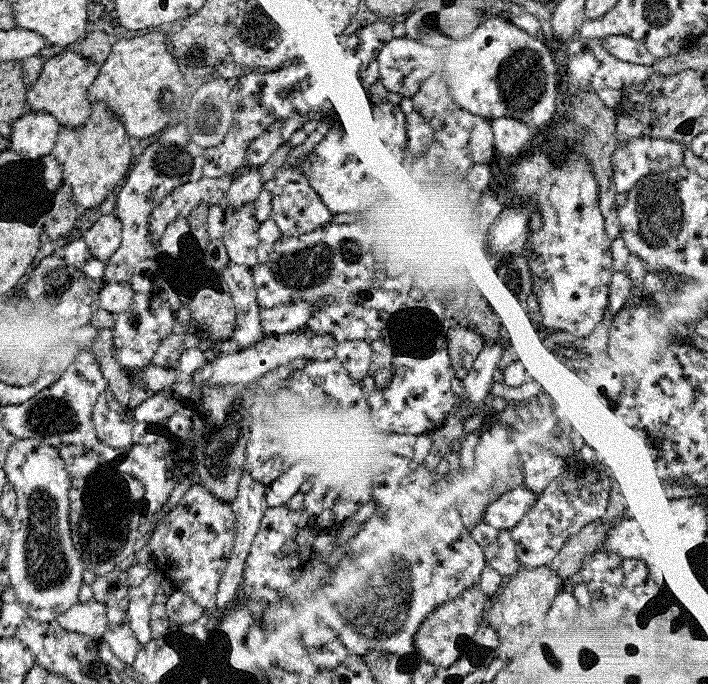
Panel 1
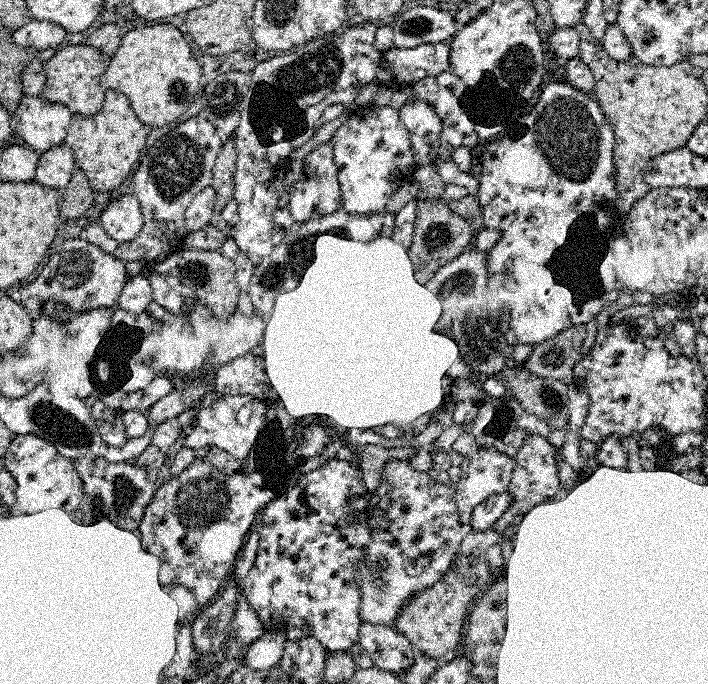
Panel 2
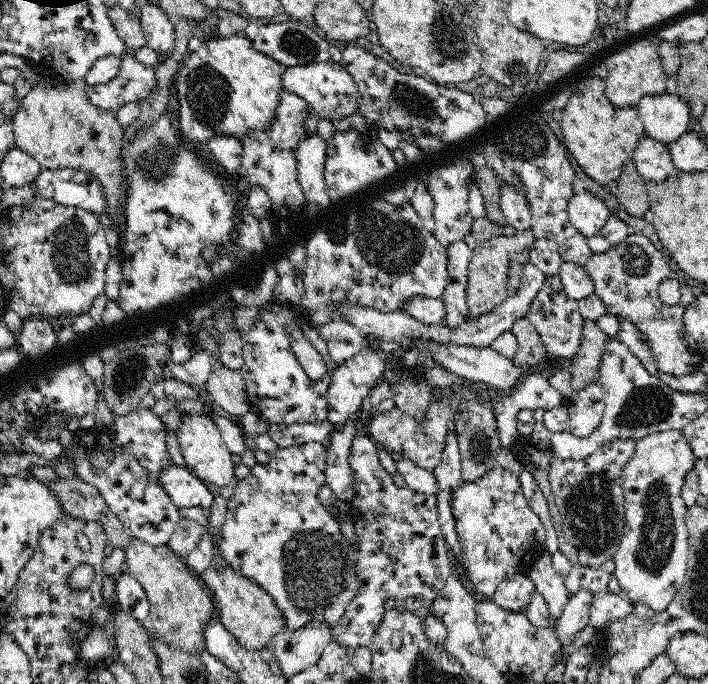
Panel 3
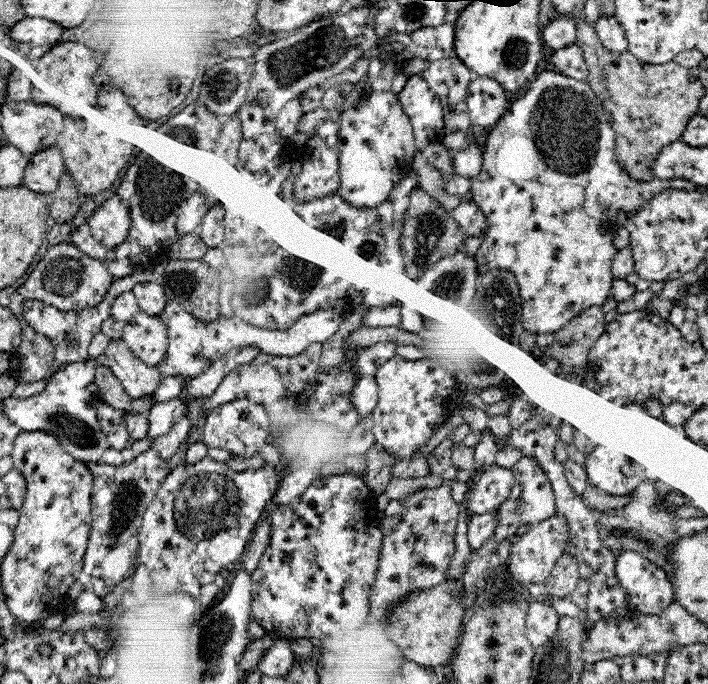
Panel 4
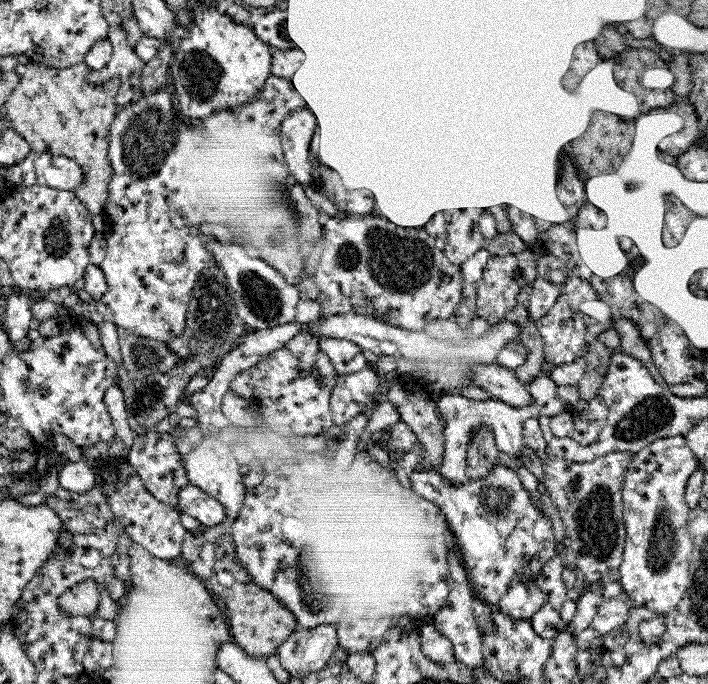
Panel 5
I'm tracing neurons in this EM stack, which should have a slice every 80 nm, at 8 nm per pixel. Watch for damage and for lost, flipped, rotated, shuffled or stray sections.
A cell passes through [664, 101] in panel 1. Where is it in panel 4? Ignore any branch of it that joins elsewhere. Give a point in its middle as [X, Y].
[648, 105]

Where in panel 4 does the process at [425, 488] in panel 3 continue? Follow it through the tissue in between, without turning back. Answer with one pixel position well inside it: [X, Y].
[194, 533]

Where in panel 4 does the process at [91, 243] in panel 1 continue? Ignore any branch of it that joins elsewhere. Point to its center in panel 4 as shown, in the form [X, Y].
[109, 224]

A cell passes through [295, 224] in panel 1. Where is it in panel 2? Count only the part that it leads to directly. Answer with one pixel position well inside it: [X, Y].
[317, 193]

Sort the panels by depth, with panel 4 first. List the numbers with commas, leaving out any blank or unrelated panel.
4, 2, 5, 3, 1

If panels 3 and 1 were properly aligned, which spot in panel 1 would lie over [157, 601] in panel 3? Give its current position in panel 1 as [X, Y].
[533, 620]

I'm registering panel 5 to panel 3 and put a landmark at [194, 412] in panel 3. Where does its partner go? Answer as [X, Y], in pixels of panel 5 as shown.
[204, 430]

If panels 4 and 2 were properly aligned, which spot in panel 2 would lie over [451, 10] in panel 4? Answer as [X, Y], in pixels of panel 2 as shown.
[451, 22]

